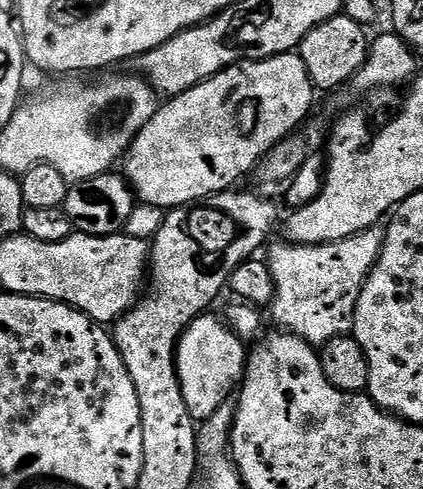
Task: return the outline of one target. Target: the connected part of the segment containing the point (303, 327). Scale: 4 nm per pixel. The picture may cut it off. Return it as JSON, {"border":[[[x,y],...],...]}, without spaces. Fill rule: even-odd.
{"border":[[[382,225],[370,226],[360,234],[349,236],[340,242],[326,242],[324,246],[297,246],[286,240],[280,241],[280,246],[270,247],[271,255],[265,258],[271,268],[271,275],[275,281],[275,298],[269,307],[269,313],[275,317],[276,327],[286,333],[304,338],[312,346],[319,348],[323,343],[342,338],[352,329],[355,321],[355,305],[367,273],[375,267],[379,258],[379,249],[383,246]]]}

